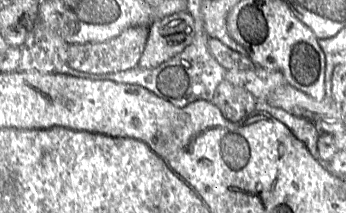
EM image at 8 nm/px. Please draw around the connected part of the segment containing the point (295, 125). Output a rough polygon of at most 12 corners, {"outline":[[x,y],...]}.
{"outline":[[257,101],[255,112],[282,122],[318,159],[320,131],[311,120]]}

